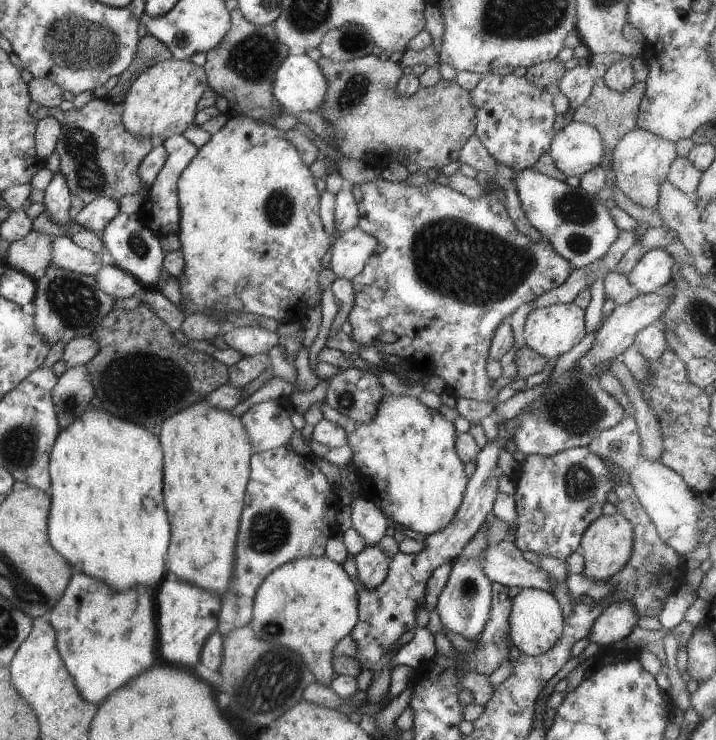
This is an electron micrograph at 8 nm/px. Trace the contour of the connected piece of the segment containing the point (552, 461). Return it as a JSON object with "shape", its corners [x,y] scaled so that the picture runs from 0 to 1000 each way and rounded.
{"shape":[[[799,604],[774,616],[735,615],[719,642],[722,661],[719,673],[723,718],[719,736],[728,743],[743,743],[757,753],[789,757],[811,739],[814,722],[839,696],[841,684],[849,678],[852,662],[859,662],[856,641],[848,627],[818,604]]]}

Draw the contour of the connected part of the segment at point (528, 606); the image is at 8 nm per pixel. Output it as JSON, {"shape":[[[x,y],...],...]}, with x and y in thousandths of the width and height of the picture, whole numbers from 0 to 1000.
{"shape":[[[730,796],[716,808],[711,835],[711,858],[719,881],[747,888],[767,880],[785,857],[788,836],[785,820],[768,799]]]}

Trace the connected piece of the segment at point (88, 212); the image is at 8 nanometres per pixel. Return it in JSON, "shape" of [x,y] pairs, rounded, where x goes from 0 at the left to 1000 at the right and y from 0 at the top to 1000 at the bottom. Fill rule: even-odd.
{"shape":[[[138,265],[124,273],[103,295],[106,300],[120,309],[133,312],[145,311],[148,304],[166,288],[166,276],[158,268]]]}

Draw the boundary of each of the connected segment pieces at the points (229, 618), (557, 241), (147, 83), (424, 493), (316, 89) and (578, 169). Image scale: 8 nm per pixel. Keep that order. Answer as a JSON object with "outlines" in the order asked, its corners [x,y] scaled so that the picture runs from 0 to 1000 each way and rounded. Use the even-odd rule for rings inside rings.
{"outlines":[[[[405,600],[356,611],[349,620],[349,643],[342,665],[341,689],[335,699],[335,719],[330,730],[328,761],[317,799],[311,803],[304,830],[304,846],[310,859],[323,851],[346,846],[353,834],[355,807],[369,781],[390,765],[411,755],[454,750],[458,728],[473,719],[469,696],[480,684],[472,661],[464,659],[458,646],[447,636],[433,616],[416,615]]],[[[744,226],[718,232],[721,257],[735,295],[740,303],[750,308],[772,332],[772,336],[797,357],[797,362],[809,364],[830,357],[848,342],[866,311],[860,307],[852,284],[841,277],[841,270],[834,264],[821,262],[811,251],[800,253],[789,245],[768,239]]],[[[232,80],[207,91],[187,111],[177,124],[172,149],[172,169],[177,177],[190,180],[197,185],[212,189],[214,195],[229,192],[236,184],[254,182],[256,178],[270,169],[275,141],[285,123],[291,119],[286,92],[272,88],[265,80]]],[[[538,532],[525,559],[510,572],[475,559],[453,542],[447,546],[451,565],[479,576],[483,582],[485,599],[493,608],[489,627],[522,657],[517,670],[542,701],[594,726],[626,711],[655,650],[649,627],[637,611],[635,570],[573,534]]],[[[430,73],[402,74],[384,97],[381,128],[399,151],[441,153],[454,138],[458,107]]],[[[802,162],[775,180],[767,200],[779,230],[807,239],[838,223],[844,204],[838,178],[821,166]]]]}

